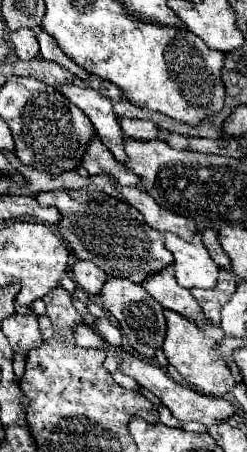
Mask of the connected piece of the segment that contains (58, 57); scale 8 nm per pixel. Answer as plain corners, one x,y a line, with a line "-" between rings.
40,27
40,29
34,29
34,35
38,37
40,55
42,55
44,59
54,61
54,63
66,67
74,77
82,77
82,81
88,81
88,73
86,73
82,67
74,65
74,61
70,61
70,57
66,57
66,55
62,53
62,49
58,49
58,43
54,41
54,37
50,37
48,33
44,33
42,27

